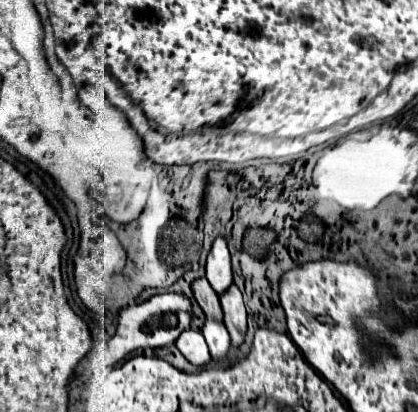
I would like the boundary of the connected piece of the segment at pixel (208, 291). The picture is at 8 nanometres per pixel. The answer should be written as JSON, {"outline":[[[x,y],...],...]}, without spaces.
{"outline":[[[198,278],[192,284],[192,292],[194,292],[196,302],[204,310],[204,314],[208,318],[214,318],[214,320],[222,322],[222,308],[220,308],[220,302],[218,302],[218,294],[212,290],[212,286],[208,284],[208,280],[206,278]]]}

